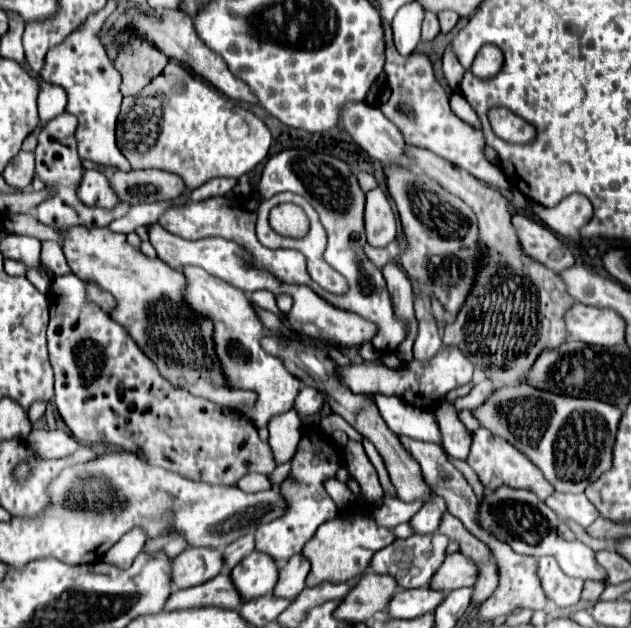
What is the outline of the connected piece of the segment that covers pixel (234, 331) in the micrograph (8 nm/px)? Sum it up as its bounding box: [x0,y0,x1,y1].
[182,267,304,429]

